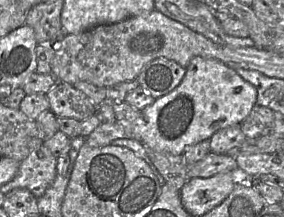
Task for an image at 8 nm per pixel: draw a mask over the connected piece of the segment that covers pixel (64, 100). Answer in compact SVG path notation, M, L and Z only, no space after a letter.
M56 82L46 93L50 110L57 117L83 121L97 114L97 107L86 94L65 82Z

